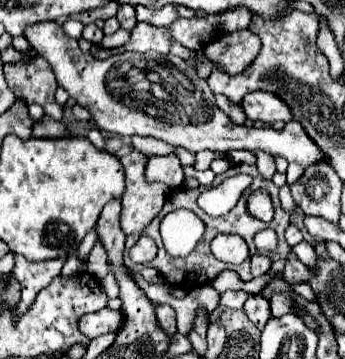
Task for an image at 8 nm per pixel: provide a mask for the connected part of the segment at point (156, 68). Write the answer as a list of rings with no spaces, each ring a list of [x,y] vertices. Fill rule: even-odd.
[[[45,21],[45,23],[35,23],[35,25],[27,25],[23,31],[25,39],[29,41],[31,49],[35,49],[43,59],[49,61],[49,65],[55,71],[57,83],[67,89],[67,93],[77,99],[79,105],[87,107],[91,113],[91,119],[105,131],[115,133],[115,135],[123,135],[123,137],[131,137],[131,135],[141,135],[141,137],[155,137],[161,139],[173,147],[183,147],[189,153],[199,153],[203,149],[209,151],[223,151],[229,153],[233,149],[247,149],[247,151],[255,151],[255,149],[263,149],[271,155],[281,155],[287,161],[295,161],[303,167],[313,165],[315,161],[327,161],[327,157],[323,155],[323,151],[307,137],[307,133],[303,131],[303,127],[299,125],[299,121],[289,121],[285,125],[283,131],[275,131],[275,129],[255,129],[255,127],[241,127],[235,125],[217,105],[213,105],[215,95],[211,91],[211,87],[207,85],[207,81],[199,79],[197,71],[185,63],[183,59],[175,57],[175,55],[159,55],[159,53],[121,53],[121,55],[113,55],[105,61],[97,61],[91,53],[83,53],[77,45],[77,39],[71,39],[65,35],[63,27],[59,27],[53,21]]]

